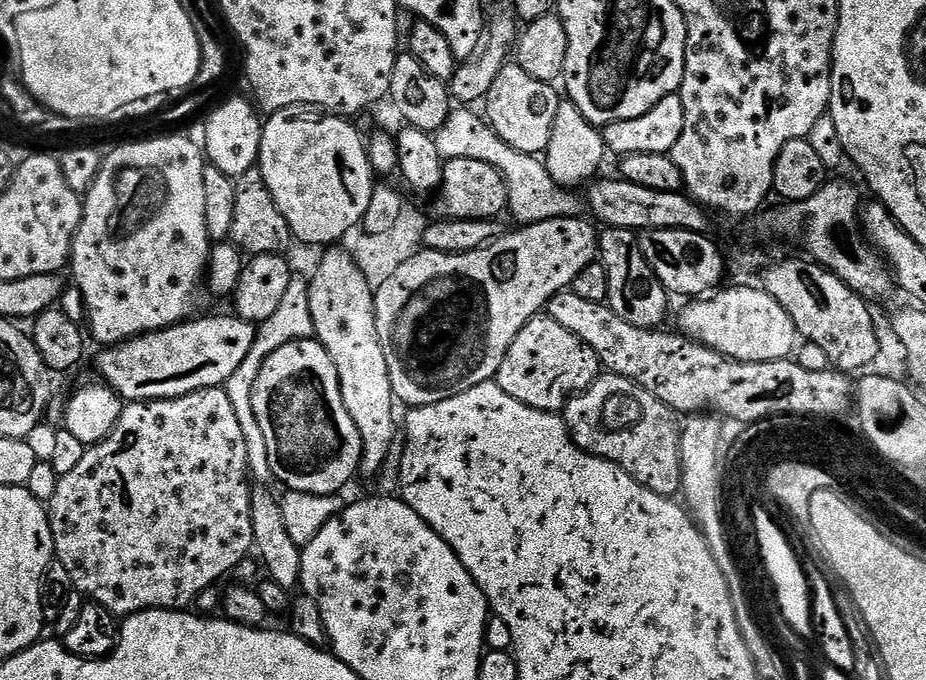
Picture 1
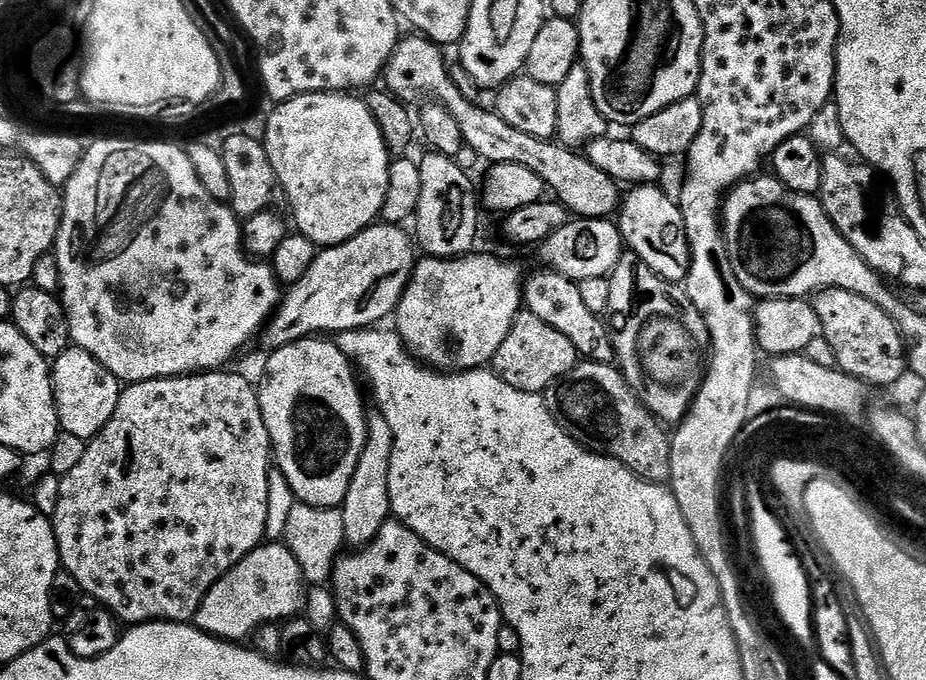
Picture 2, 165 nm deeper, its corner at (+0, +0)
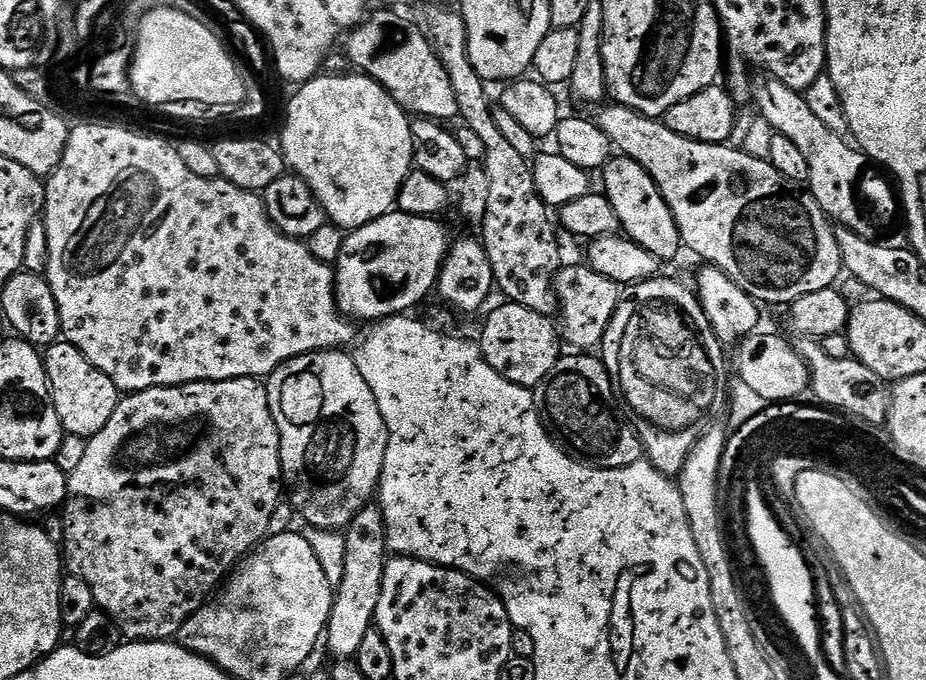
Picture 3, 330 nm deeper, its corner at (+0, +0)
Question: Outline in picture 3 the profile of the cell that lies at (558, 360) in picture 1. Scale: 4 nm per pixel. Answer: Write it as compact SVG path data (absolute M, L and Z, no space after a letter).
M503 302L488 316L478 343L486 362L510 382L523 388L535 389L536 385L554 370L562 355L562 336L549 317L538 314L521 304Z

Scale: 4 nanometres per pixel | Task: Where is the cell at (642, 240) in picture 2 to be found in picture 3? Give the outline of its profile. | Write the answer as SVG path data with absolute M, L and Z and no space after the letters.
M623 154L613 155L604 165L602 175L604 175L603 195L608 197L610 206L614 206L614 214L627 239L642 246L642 250L650 250L650 254L654 254L654 258L661 262L672 260L682 252L680 231L674 222L674 214L670 206L666 206L666 198L662 198L654 178L650 178L650 174L642 170L638 162Z

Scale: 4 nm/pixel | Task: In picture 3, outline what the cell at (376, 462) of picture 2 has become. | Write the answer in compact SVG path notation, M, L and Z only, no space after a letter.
M369 506L350 523L344 532L346 542L346 567L342 569L342 582L335 589L332 613L326 629L326 644L336 658L355 657L362 638L374 627L378 598L382 594L382 574L388 552L388 539L384 513L379 507Z

